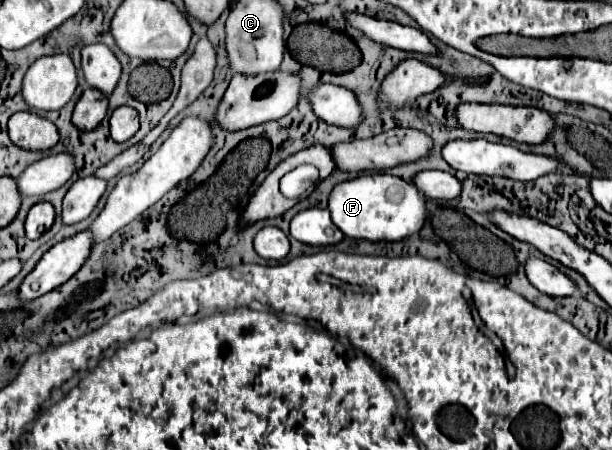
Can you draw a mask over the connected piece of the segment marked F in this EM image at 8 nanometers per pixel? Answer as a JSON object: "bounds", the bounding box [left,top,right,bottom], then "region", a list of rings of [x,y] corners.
{"bounds":[329,175,427,241],"region":[[[365,175],[335,187],[329,199],[333,223],[351,239],[401,241],[419,233],[427,219],[425,199],[417,187],[391,175]]]}

